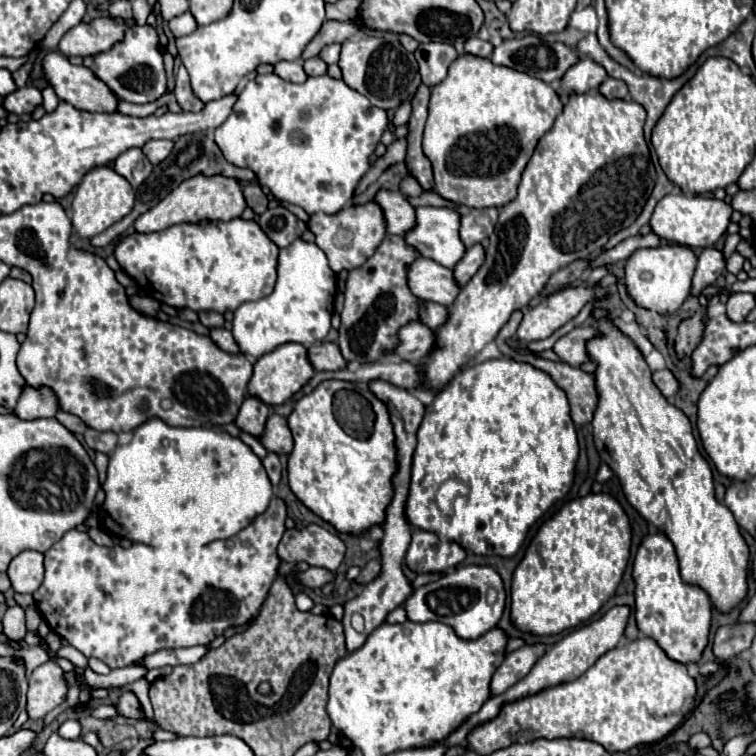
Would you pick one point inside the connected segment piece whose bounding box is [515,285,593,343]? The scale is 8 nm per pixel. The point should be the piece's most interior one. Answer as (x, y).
(539, 322)

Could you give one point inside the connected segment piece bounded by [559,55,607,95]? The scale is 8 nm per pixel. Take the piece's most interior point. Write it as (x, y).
(586, 74)

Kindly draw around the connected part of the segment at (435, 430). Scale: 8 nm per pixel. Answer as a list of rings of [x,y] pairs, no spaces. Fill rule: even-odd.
[[[505,357],[465,367],[425,409],[417,433],[417,449],[413,453],[405,519],[411,527],[431,531],[443,543],[455,541],[475,555],[493,553],[499,557],[513,557],[521,549],[527,531],[553,507],[555,501],[569,493],[577,457],[579,443],[569,415],[567,397],[555,387],[555,383],[551,383],[551,377],[545,371]],[[447,479],[459,479],[469,487],[469,495],[459,497],[451,517],[443,515],[435,505],[435,493]]]

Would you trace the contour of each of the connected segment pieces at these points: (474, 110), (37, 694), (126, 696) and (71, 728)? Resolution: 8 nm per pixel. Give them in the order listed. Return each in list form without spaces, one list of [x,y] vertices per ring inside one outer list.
[[[475,55],[457,57],[445,81],[433,87],[429,101],[429,119],[423,133],[423,153],[433,165],[435,193],[453,203],[467,207],[495,207],[501,209],[517,197],[521,173],[531,159],[539,139],[553,127],[557,115],[563,111],[559,95],[541,79],[519,73],[509,67],[479,59]]]
[[[43,663],[29,675],[27,713],[31,719],[43,719],[67,697],[65,671],[55,663]]]
[[[121,693],[121,697],[115,703],[115,709],[119,715],[129,719],[143,719],[145,713],[139,707],[139,699],[133,693]]]
[[[69,719],[69,721],[61,723],[61,727],[59,727],[57,733],[59,733],[63,739],[79,739],[79,735],[81,735],[81,725],[79,725],[79,721]]]

